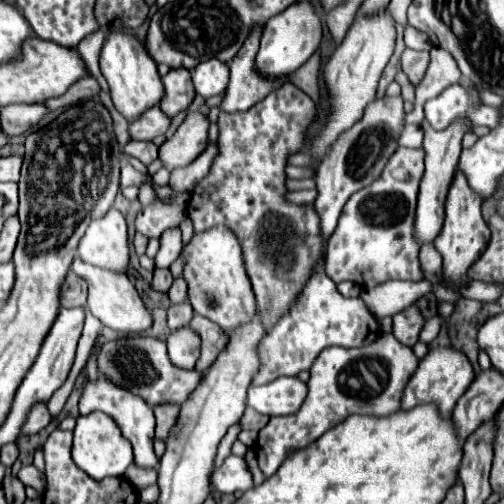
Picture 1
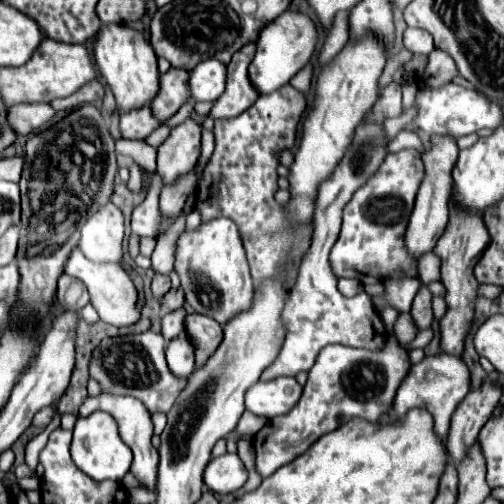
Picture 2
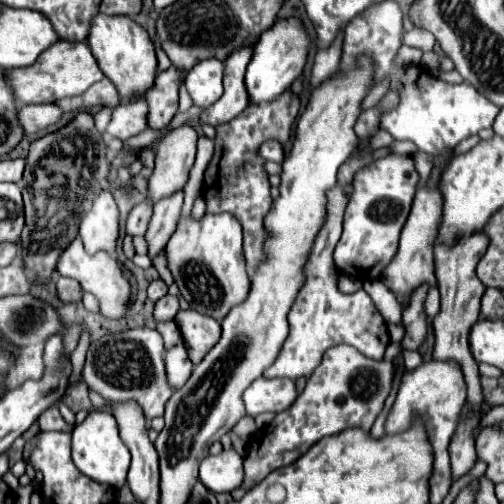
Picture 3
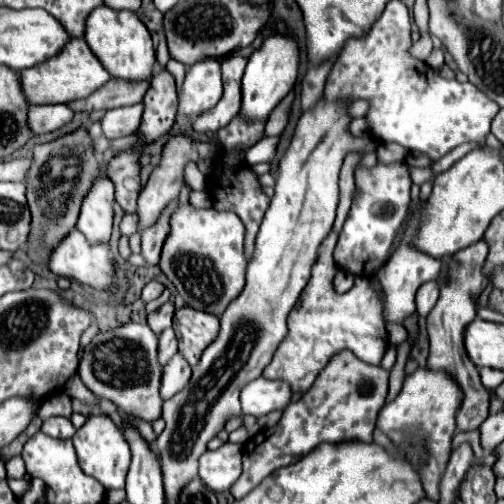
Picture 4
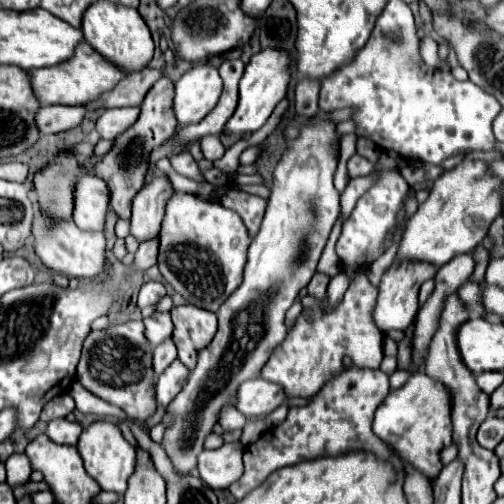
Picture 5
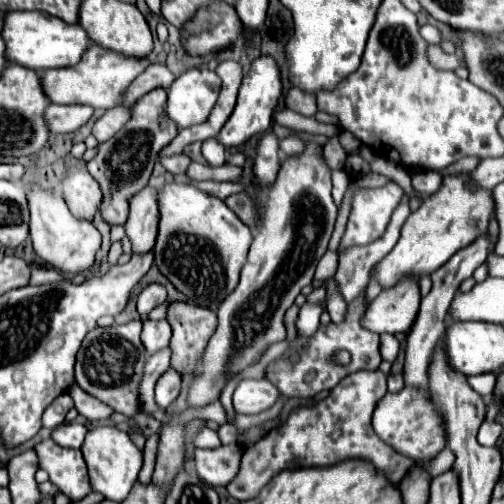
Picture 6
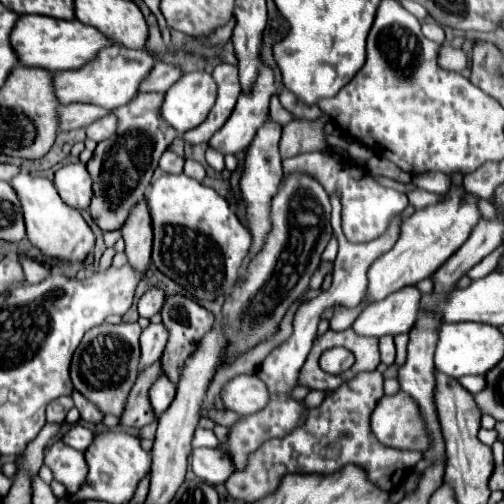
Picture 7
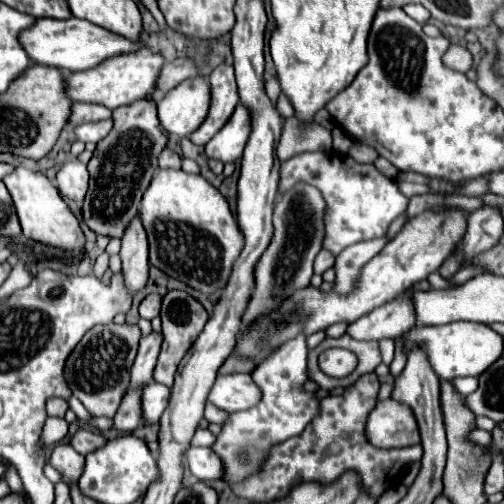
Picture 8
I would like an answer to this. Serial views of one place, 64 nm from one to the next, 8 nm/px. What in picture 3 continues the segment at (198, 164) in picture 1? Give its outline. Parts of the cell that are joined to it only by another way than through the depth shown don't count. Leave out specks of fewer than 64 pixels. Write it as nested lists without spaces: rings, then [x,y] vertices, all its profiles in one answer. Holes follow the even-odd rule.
[[[184,190],[174,192],[172,196],[156,202],[154,206],[154,214],[146,232],[146,240],[148,240],[148,256],[154,258],[170,240],[172,232],[176,230],[176,220],[180,218],[180,208],[184,202]]]

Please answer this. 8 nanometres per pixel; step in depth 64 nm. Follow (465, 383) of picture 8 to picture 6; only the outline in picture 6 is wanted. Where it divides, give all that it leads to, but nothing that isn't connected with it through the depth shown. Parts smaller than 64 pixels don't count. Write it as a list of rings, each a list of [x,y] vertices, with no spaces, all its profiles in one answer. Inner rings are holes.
[[[496,372],[470,376],[468,382],[470,382],[470,386],[472,386],[478,394],[482,394],[482,396],[492,396],[492,388],[496,386]]]

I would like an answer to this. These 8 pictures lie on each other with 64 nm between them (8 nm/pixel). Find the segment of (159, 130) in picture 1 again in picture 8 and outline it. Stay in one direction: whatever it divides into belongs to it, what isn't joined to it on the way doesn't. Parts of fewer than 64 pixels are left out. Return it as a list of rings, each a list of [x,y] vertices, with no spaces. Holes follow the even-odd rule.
[[[102,120],[102,122],[88,122],[88,124],[82,124],[78,128],[74,128],[78,140],[82,142],[100,142],[102,138],[106,138],[112,130],[112,120]]]

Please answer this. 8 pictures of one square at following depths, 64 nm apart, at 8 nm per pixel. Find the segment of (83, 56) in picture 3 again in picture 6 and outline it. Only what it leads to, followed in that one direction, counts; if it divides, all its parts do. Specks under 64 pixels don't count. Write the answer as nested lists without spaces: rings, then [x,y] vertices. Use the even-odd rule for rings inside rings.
[[[96,44],[84,52],[84,60],[76,64],[76,68],[58,68],[58,70],[44,70],[40,74],[44,94],[52,104],[86,104],[96,110],[108,110],[120,104],[122,92],[130,86],[130,82],[144,72],[148,66],[148,60],[128,58],[122,54],[116,54],[112,50],[104,50]]]

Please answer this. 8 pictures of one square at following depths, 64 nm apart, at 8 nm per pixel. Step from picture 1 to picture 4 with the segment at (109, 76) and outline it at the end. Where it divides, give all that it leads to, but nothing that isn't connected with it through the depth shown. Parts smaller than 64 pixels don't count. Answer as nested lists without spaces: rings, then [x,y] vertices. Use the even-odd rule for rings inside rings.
[[[98,6],[86,20],[84,38],[90,50],[94,52],[94,56],[108,72],[112,72],[114,78],[144,80],[144,76],[152,76],[152,68],[156,64],[152,38],[134,12],[126,12],[126,10],[116,12],[108,6]]]

